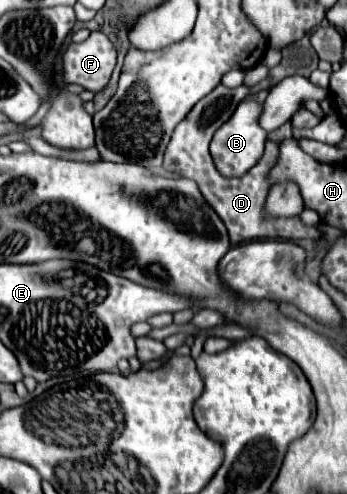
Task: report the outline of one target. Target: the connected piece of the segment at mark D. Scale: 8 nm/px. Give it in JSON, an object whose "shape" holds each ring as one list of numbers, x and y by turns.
{"shape":[[263,80,261,84,257,84,255,88,247,88,247,86,239,86,239,88,225,88,223,84,217,86,211,94,207,94,205,98,201,98,195,108,185,116,185,120,181,124,177,124,171,142,165,150,165,160,163,160,163,168,169,172,175,172,183,178,195,180,203,198,207,200,207,204,217,212,217,216,223,220,231,244,237,246,241,242,247,240,259,240,259,238,281,238,281,240,299,240,299,238,319,238,319,230,317,228,309,228,303,226,301,220,297,216,293,218,277,218,277,220,265,220,263,216,263,204,269,192,269,184,267,184,267,174,269,170,275,166,277,162,277,144,273,140,267,140,261,160,241,178,223,178,215,168,213,168,213,160,209,154,209,142,211,136,215,134,215,130,225,124,233,110,237,108,237,104,259,90,267,90,269,88,269,80]]}

